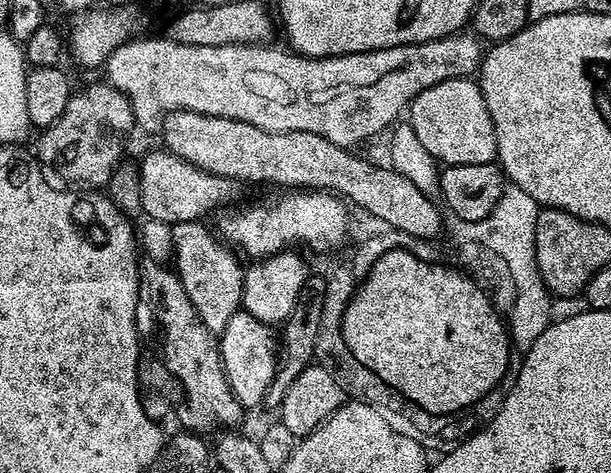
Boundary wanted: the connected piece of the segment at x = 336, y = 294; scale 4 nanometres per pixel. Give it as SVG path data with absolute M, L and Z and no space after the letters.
M344 263L327 272L324 282L323 301L321 301L318 313L318 336L314 345L313 358L315 362L324 367L334 379L342 385L345 396L355 402L369 403L372 406L388 412L389 418L404 426L405 432L412 439L418 441L427 452L435 454L447 454L460 445L458 439L465 442L462 435L470 435L475 430L475 422L452 423L452 419L440 419L440 414L430 413L418 405L414 405L403 395L396 393L392 387L386 385L384 381L372 369L367 369L366 365L359 361L354 353L350 353L349 346L346 345L345 338L341 333L341 319L345 313L345 306L352 299L352 295L358 286L358 277L354 273L351 264Z

